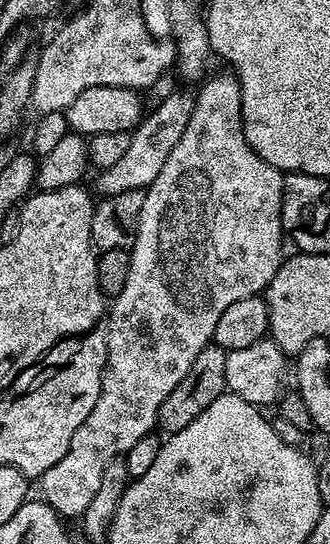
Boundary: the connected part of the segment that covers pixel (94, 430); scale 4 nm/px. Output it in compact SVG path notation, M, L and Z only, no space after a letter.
M236 73L217 74L213 79L200 87L201 92L196 93L196 104L194 112L191 114L190 123L187 124L186 131L179 139L179 144L173 148L167 162L159 171L159 176L148 189L145 190L145 199L143 200L143 216L139 216L139 228L137 229L137 239L133 241L131 247L131 272L127 272L127 284L123 292L119 292L112 299L111 313L107 318L109 328L109 351L107 352L107 364L105 365L105 375L101 381L101 395L87 420L71 436L71 444L67 448L67 456L59 460L59 464L47 468L47 472L42 474L39 479L39 485L43 493L44 501L49 503L55 513L60 514L62 519L69 518L80 519L85 513L87 504L95 500L95 492L99 492L99 484L103 484L103 472L109 462L114 461L118 455L124 456L129 453L129 449L143 436L154 433L158 429L157 417L159 408L163 408L163 400L175 392L179 380L191 372L191 364L195 364L195 358L203 348L213 342L213 333L215 326L219 324L219 316L227 312L231 304L236 304L239 300L256 298L264 291L265 287L271 284L275 272L279 272L283 261L281 254L281 238L283 242L283 231L281 229L281 205L283 204L283 188L285 187L285 174L276 170L271 164L267 164L247 144L247 136L243 132L243 116L241 115L241 83L238 82Z

